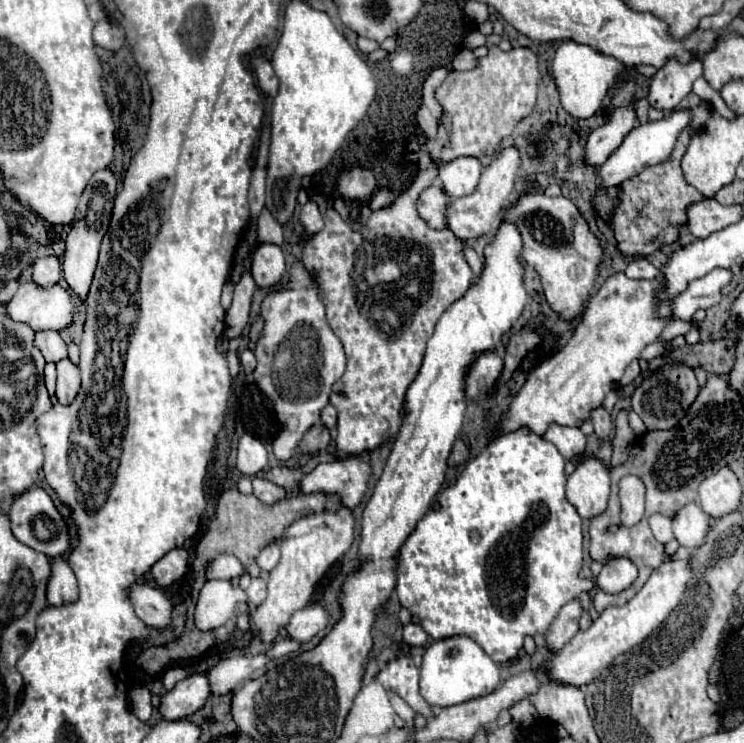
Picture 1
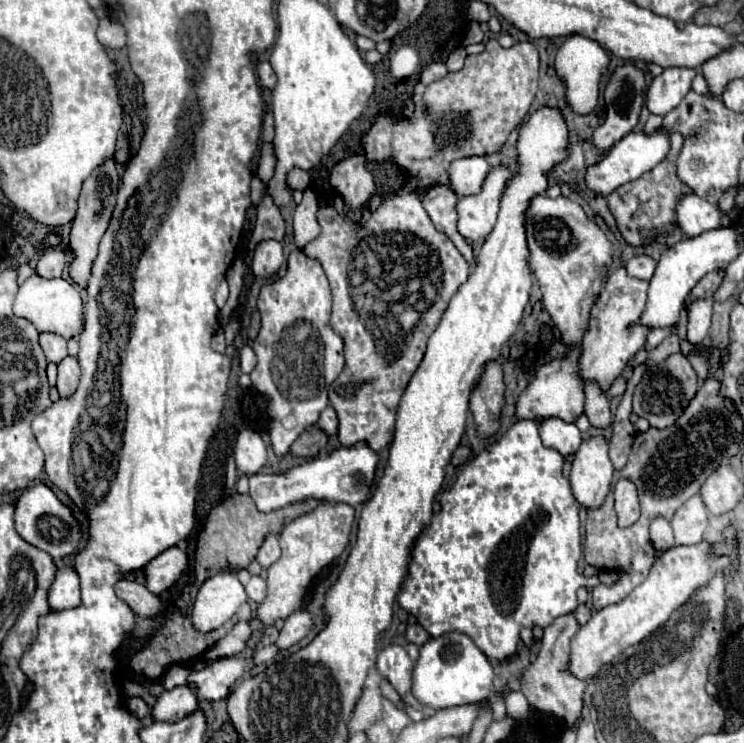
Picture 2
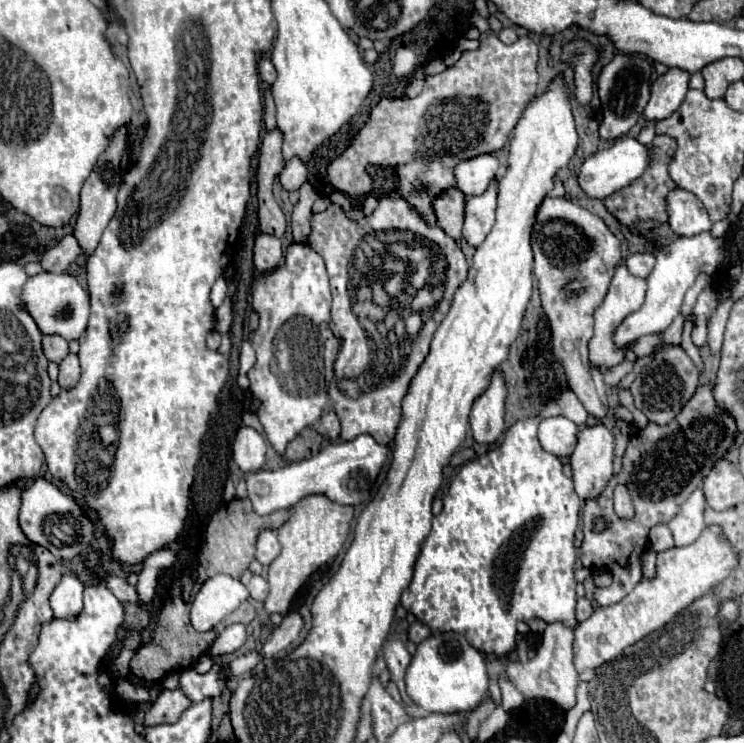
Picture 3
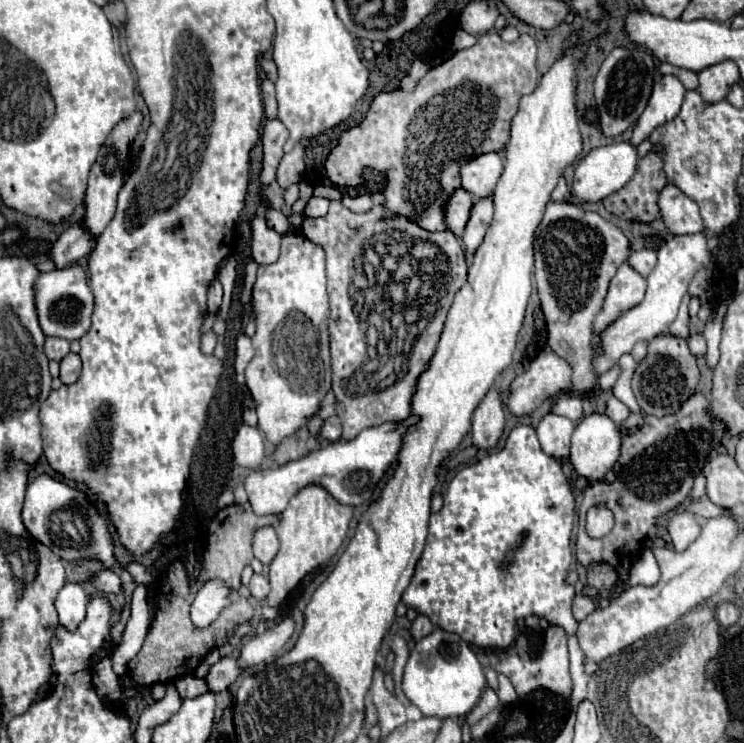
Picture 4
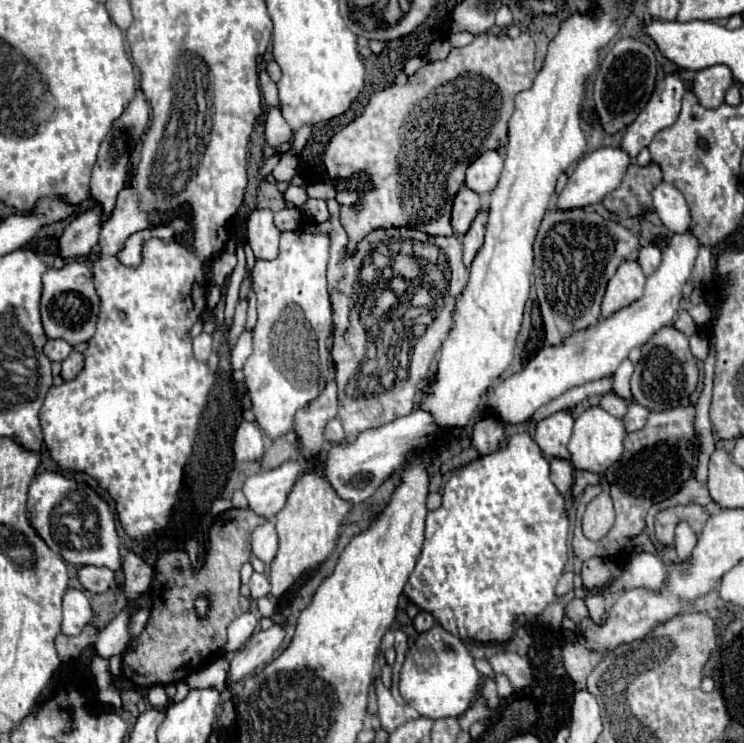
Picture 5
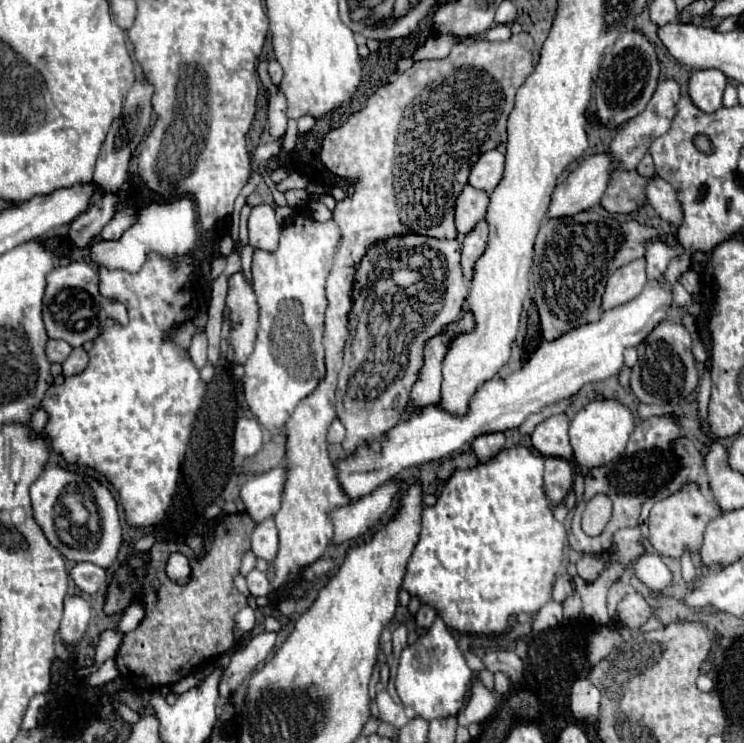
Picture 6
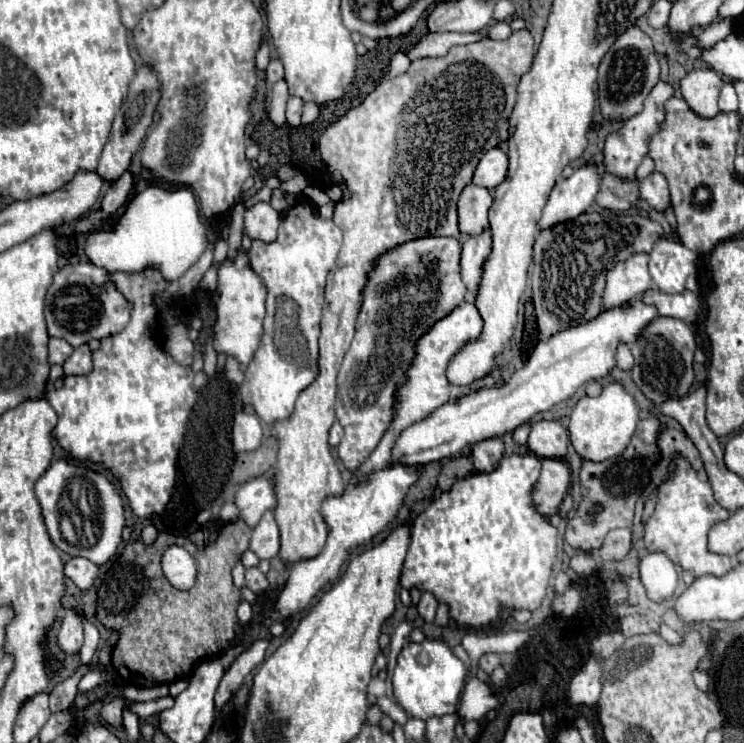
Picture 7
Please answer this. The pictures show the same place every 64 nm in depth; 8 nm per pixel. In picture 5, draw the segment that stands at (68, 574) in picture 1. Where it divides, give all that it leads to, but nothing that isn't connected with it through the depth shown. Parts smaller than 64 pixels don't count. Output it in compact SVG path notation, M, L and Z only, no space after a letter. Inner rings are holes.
M68 588L62 596L62 632L66 636L76 636L90 622L92 608L82 590Z

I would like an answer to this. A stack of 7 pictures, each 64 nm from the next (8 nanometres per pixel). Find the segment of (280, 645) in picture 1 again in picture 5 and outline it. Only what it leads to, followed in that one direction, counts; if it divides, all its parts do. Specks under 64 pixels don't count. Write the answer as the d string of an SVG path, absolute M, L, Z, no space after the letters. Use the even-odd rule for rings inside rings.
M216 658L210 666L200 672L194 672L186 678L192 688L214 688L218 692L226 690L226 672L230 670L228 658Z

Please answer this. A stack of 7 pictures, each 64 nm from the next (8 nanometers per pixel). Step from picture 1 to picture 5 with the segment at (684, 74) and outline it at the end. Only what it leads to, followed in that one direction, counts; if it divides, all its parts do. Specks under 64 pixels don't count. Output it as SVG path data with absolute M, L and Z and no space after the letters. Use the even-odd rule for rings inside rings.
M666 74L654 88L654 94L638 118L628 126L620 148L626 150L632 158L650 144L650 140L664 128L672 126L680 112L680 100L686 88L682 80L674 74Z

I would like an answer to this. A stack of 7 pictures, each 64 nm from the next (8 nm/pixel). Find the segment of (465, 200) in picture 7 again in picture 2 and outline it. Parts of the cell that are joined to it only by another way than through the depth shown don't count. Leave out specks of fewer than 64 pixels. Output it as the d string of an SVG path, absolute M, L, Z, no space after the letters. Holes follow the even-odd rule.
M434 184L422 194L422 206L430 216L434 228L448 234L464 260L474 268L474 252L472 246L458 234L456 230L456 194L446 184Z

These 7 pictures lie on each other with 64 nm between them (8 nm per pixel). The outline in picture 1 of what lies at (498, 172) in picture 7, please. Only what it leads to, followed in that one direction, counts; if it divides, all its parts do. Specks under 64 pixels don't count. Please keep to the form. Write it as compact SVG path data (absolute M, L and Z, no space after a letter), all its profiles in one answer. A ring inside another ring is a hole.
M456 158L440 166L438 178L442 182L444 192L450 198L460 198L474 192L480 172L482 172L482 166L478 158Z

